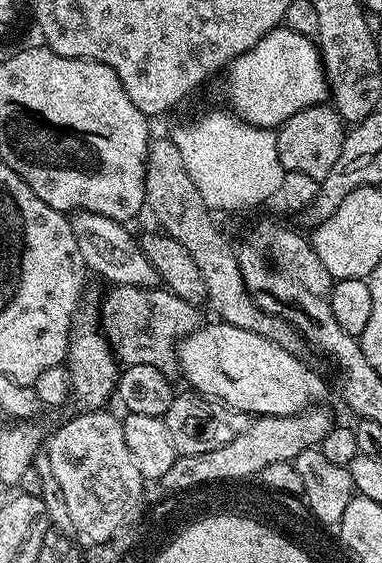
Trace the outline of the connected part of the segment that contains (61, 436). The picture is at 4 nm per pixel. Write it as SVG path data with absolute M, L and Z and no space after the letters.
M102 408L77 412L47 438L51 469L64 493L73 534L82 543L94 542L97 546L112 543L115 528L126 525L125 517L141 502L143 485L139 468L127 448L127 440L123 440L121 418L107 411Z

